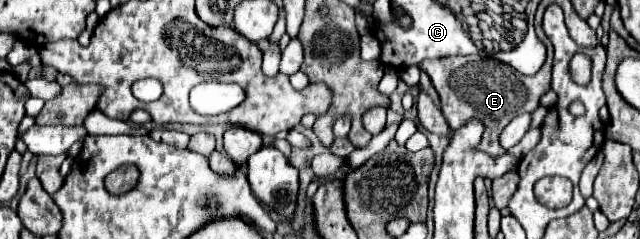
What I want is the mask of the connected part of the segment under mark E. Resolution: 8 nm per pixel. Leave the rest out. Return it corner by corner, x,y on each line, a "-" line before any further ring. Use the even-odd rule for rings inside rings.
478,53
468,57
442,57
432,61
422,61
418,67
430,75
442,99
442,113
448,125
452,129
458,129
460,125
464,125
464,121
468,121
468,117
482,119
486,131
482,137
480,151
488,155
504,155
506,149
502,149
498,143
500,131
514,119
514,113
534,111
538,107
540,97
550,89
552,65
544,65
536,75
526,77
522,73
516,73
510,65
504,65
502,61
-
470,81
472,81
472,93
470,93

